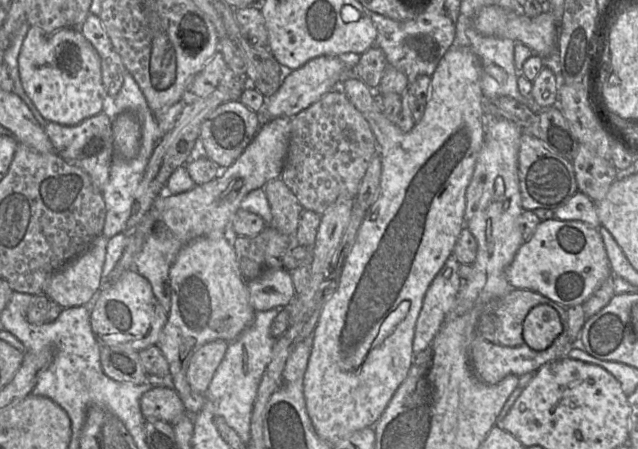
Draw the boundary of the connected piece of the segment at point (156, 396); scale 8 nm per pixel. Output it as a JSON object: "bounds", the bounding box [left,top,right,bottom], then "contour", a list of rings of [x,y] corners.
{"bounds":[140,385,187,425],"contour":[[[154,385],[142,395],[140,407],[147,420],[161,420],[171,425],[187,413],[178,393],[170,385]]]}

